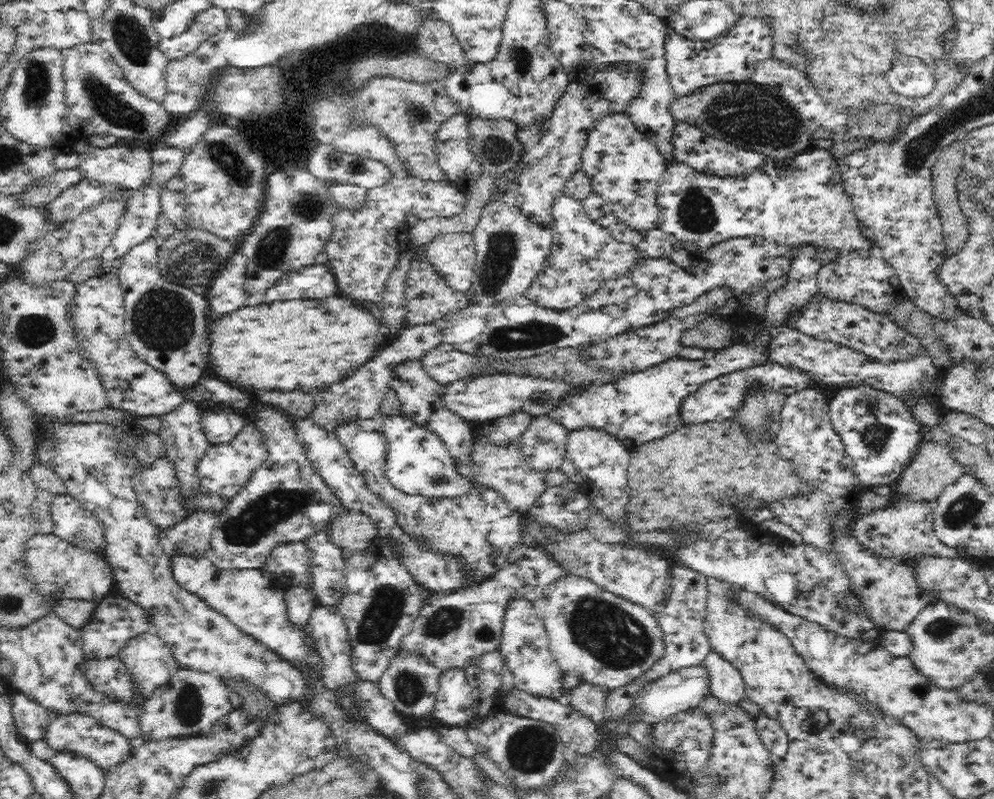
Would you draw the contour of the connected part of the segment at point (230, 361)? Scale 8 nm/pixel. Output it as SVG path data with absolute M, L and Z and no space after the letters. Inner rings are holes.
M342 298L246 306L220 316L207 330L209 374L242 390L282 392L328 388L354 366L368 362L380 338L376 320Z

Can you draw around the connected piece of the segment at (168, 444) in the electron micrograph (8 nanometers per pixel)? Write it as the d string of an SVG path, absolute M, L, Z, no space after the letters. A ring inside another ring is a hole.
M160 417L160 426L156 432L162 442L164 442L164 458L173 462L174 468L177 470L176 474L181 482L185 494L194 492L194 489L199 485L199 480L196 476L196 466L200 457L203 457L206 454L208 448L211 447L211 444L207 441L206 435L200 428L162 428L161 417Z

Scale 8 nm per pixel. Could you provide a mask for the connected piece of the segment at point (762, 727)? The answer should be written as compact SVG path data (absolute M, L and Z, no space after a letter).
M766 708L756 716L756 727L760 732L760 737L764 740L764 745L775 759L786 757L789 748L789 737L787 731L780 723L780 717L769 716Z

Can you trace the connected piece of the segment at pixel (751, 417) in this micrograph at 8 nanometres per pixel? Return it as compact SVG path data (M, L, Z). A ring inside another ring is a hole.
M756 381L750 387L746 388L744 398L740 400L738 408L736 408L730 420L734 421L734 423L740 427L740 433L742 433L742 437L750 443L750 447L775 442L776 437L781 431L783 406L787 398L788 395L783 392L766 387L766 385L762 385L762 383L756 383Z

